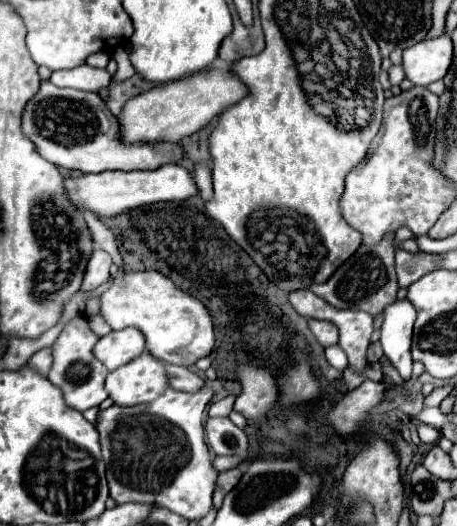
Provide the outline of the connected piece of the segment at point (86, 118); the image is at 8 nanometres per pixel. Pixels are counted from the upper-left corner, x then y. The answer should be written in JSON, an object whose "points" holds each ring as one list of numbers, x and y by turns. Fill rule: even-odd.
{"points":[[44,81,38,93,22,111,22,131,36,145,38,153,50,163,76,169,82,173,98,173,106,169,154,169,166,163,178,163,182,149,178,145,122,145,118,141,118,119,110,113,98,93,90,93,90,101,78,89,56,87]]}

